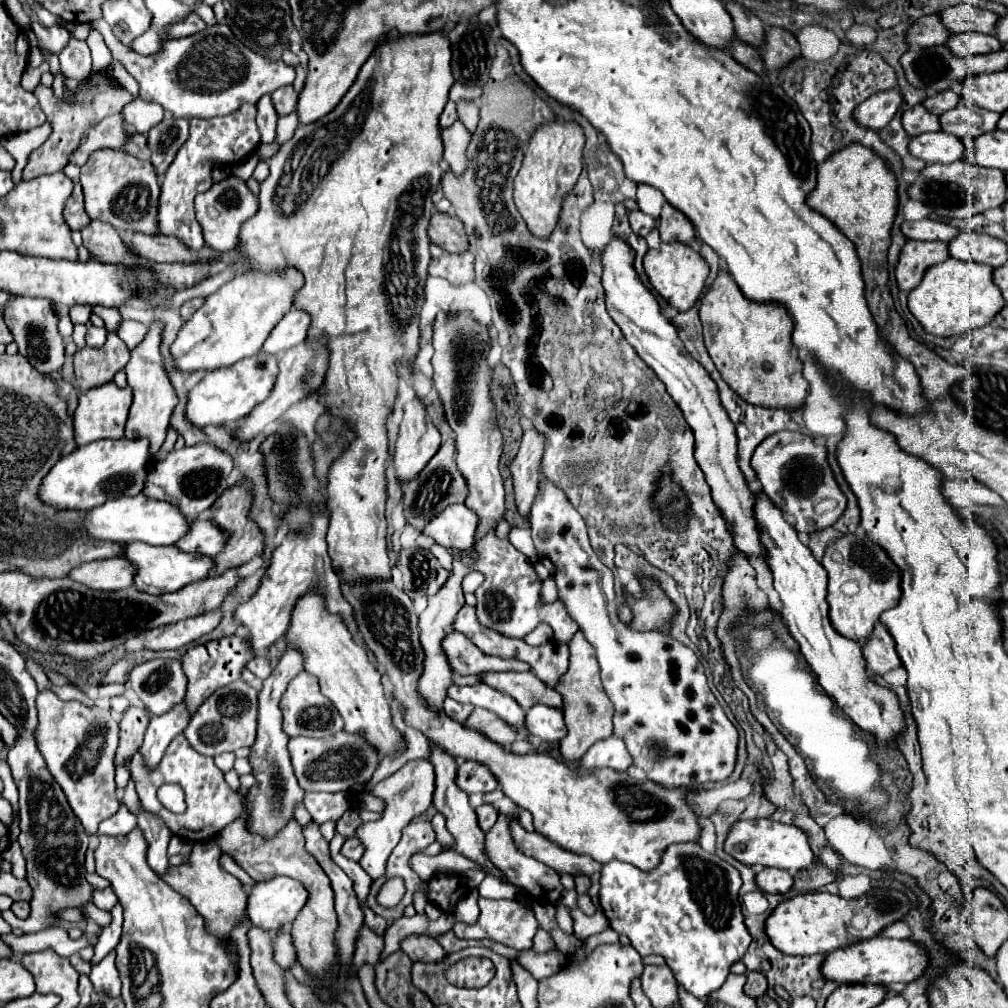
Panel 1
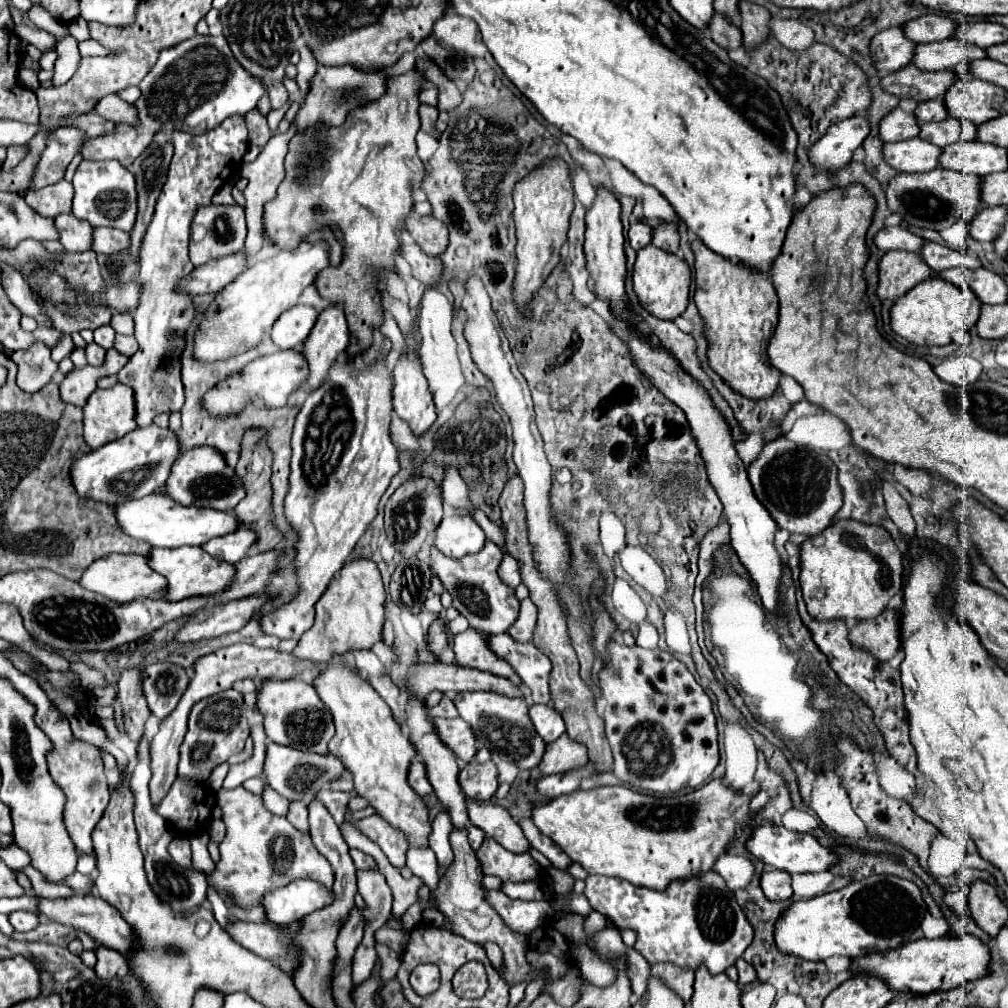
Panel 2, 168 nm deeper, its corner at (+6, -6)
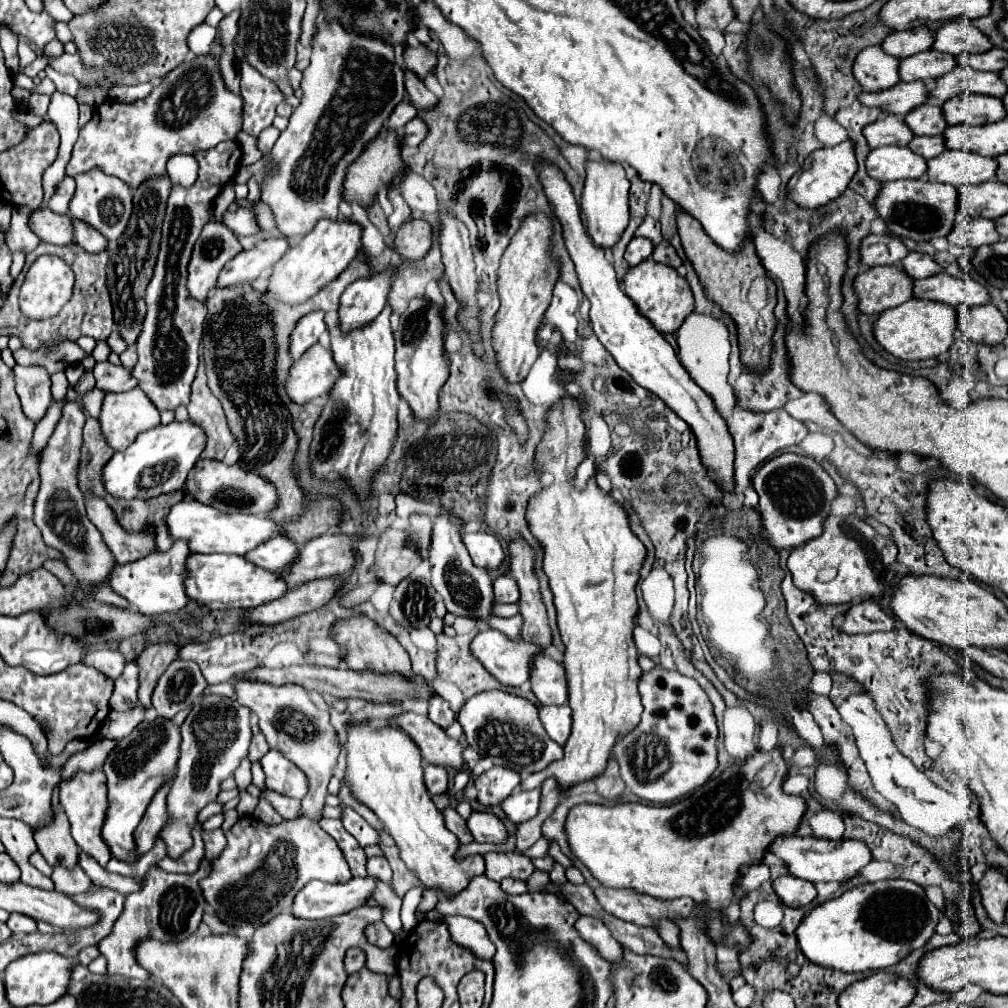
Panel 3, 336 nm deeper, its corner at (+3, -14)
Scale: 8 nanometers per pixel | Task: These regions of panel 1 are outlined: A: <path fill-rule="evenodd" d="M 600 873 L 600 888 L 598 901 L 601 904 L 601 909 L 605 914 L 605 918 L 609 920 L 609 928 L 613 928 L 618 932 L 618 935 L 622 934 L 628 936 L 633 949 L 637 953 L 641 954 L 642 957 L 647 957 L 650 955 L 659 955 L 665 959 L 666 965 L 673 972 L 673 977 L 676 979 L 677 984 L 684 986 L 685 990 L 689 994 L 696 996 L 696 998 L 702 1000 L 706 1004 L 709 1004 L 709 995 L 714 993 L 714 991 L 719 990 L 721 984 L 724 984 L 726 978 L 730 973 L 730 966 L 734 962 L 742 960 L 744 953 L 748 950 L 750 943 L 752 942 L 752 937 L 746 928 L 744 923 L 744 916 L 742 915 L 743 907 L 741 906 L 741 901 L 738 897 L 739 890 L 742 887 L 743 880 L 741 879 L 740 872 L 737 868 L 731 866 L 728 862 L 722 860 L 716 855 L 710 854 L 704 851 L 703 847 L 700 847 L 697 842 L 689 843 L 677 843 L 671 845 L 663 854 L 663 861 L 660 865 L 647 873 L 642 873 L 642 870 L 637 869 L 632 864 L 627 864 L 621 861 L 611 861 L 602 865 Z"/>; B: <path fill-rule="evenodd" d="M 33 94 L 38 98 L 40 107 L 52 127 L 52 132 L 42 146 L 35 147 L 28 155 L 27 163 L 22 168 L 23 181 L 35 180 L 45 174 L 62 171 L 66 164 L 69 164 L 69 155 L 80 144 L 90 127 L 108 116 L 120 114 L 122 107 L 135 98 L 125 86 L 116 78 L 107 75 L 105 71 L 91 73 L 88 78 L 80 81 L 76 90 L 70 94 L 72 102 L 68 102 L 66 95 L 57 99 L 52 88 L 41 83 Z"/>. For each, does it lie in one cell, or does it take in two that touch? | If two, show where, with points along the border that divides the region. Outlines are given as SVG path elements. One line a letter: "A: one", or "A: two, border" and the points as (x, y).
A: one
B: one

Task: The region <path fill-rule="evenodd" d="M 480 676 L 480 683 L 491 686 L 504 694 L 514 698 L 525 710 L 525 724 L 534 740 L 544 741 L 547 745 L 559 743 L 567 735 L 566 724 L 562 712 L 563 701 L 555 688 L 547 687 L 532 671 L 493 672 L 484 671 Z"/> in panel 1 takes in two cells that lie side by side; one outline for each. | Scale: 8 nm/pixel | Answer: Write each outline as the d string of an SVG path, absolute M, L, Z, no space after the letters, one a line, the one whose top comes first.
M484 671L481 675L480 683L514 698L525 711L536 704L546 704L551 708L563 707L558 691L547 687L532 671Z
M536 704L525 711L525 724L532 739L544 741L547 745L559 743L567 735L562 708Z

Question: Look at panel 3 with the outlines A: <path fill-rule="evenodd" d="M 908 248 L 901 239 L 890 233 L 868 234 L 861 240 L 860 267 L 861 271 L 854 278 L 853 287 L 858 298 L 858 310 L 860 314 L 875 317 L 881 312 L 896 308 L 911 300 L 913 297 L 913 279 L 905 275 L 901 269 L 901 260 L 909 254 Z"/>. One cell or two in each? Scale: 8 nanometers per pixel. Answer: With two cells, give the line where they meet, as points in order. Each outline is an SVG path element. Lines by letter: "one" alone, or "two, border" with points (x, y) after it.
A: two, border (899, 265), (882, 264), (861, 268)

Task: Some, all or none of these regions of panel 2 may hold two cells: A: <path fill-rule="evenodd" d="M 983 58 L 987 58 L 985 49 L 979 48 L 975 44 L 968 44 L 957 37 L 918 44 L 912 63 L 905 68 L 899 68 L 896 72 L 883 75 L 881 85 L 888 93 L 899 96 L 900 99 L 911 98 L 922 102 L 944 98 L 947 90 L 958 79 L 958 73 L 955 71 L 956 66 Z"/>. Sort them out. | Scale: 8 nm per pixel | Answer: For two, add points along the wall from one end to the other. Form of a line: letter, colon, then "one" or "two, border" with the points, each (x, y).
A: two, border (912, 63), (923, 70), (954, 69)

